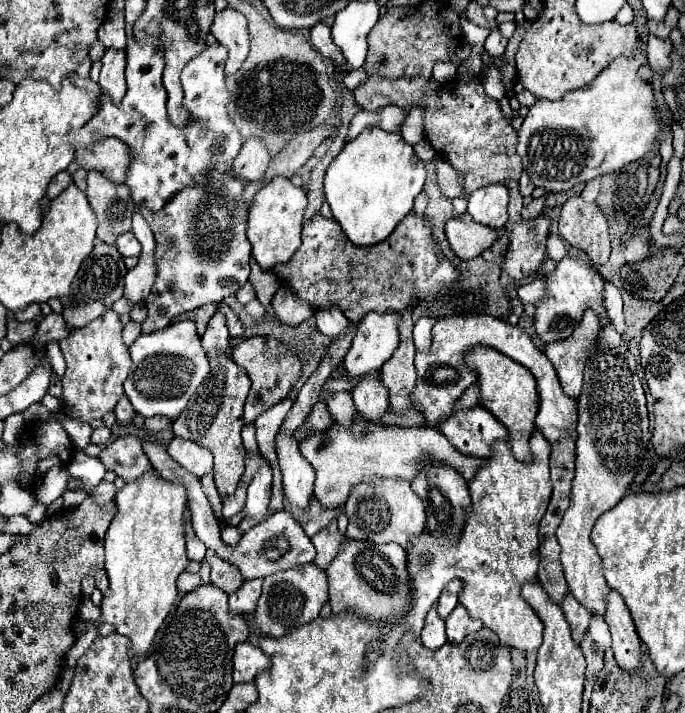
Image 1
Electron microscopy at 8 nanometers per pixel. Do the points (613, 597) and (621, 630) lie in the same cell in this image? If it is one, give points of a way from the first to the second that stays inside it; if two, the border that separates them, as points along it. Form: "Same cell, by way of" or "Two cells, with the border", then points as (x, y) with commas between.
Same cell, by way of (619, 626)

